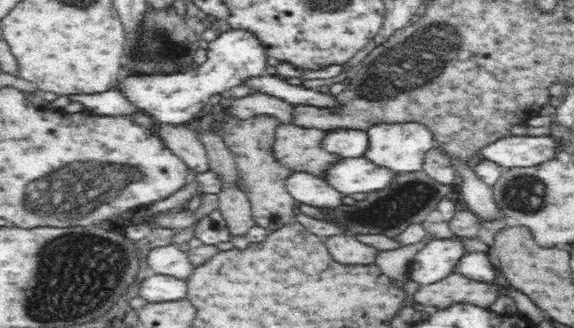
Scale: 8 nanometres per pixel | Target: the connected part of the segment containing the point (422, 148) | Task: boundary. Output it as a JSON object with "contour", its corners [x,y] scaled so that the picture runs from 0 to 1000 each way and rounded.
{"contour":[[[732,372],[674,375],[650,384],[639,402],[646,448],[638,482],[695,530],[735,521],[740,482],[761,448],[758,412]]]}

